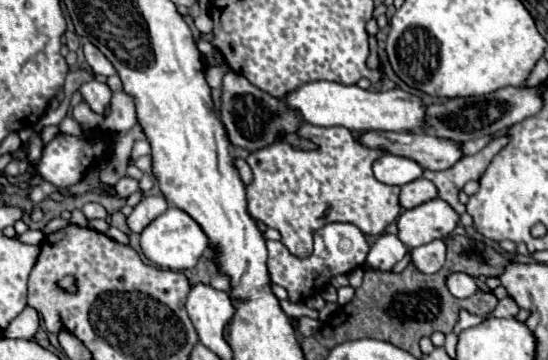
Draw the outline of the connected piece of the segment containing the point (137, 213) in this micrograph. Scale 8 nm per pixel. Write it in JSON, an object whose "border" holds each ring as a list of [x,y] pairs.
{"border":[[[144,195],[142,201],[132,209],[128,217],[128,227],[136,233],[142,233],[142,229],[158,215],[162,215],[166,209],[168,209],[168,201],[162,195]]]}

